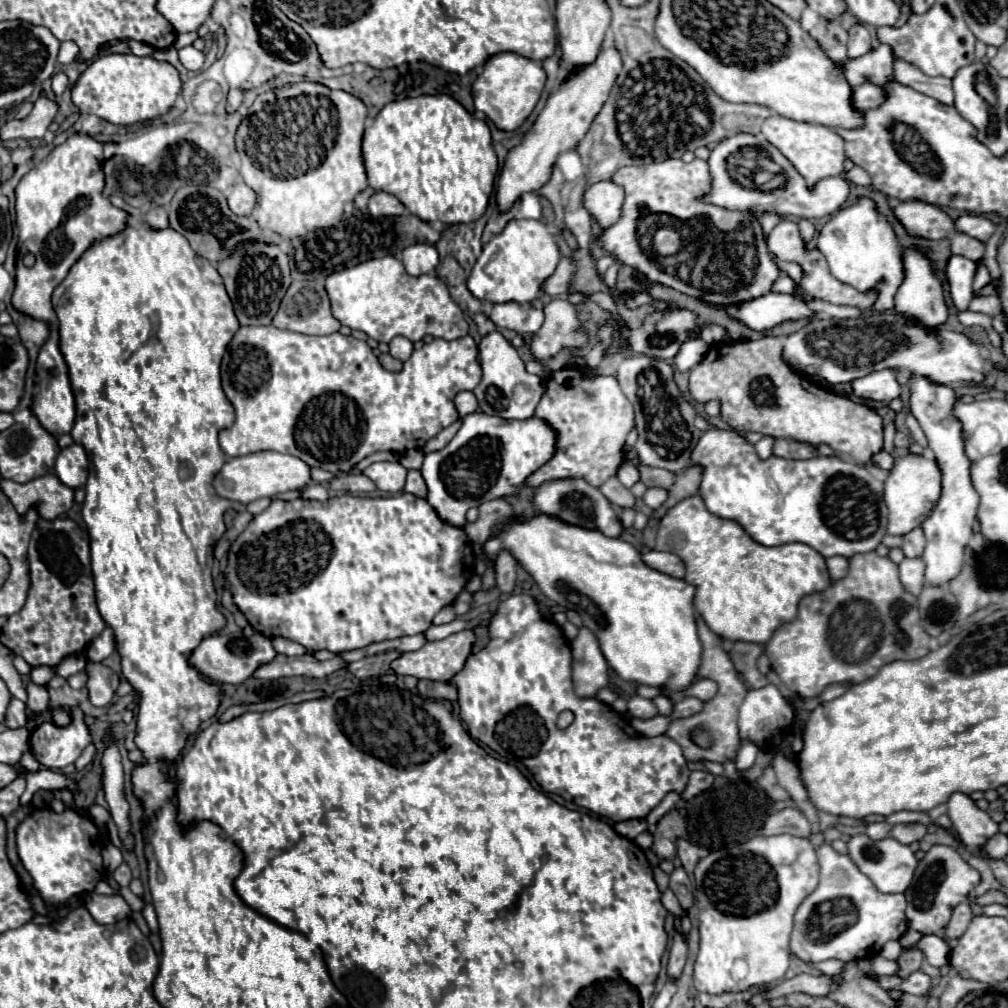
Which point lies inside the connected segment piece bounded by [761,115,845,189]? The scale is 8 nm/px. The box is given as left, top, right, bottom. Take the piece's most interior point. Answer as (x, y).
(816, 152)

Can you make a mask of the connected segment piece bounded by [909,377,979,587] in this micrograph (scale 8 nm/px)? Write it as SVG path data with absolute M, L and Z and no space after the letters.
M911 377L909 389L911 389L911 413L921 423L921 427L929 439L929 447L935 451L937 465L943 471L941 499L935 505L935 509L929 513L929 517L921 523L923 533L927 537L927 547L921 555L921 559L927 565L925 581L941 587L941 585L947 585L951 579L955 579L963 569L963 551L973 535L973 523L975 523L975 513L977 513L977 505L979 505L979 495L971 485L971 477L969 477L971 463L963 449L961 423L951 413L953 403L957 401L953 389L947 385L931 383L925 377Z

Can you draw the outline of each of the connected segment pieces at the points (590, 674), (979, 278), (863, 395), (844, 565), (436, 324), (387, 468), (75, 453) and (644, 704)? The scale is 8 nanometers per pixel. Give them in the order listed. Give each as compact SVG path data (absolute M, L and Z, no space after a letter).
M581 627L571 641L571 653L575 693L579 697L595 697L595 693L609 683L609 665L593 631Z
M979 261L979 267L977 267L977 273L975 273L975 283L973 283L973 287L975 287L975 289L983 289L987 283L991 283L991 273L989 273L989 269L983 265L983 261Z
M891 369L875 371L861 379L855 379L851 387L853 387L853 395L857 395L859 399L871 399L871 401L889 403L901 395L901 387L895 379L895 371Z
M829 557L827 559L827 569L829 569L829 575L831 575L833 581L843 579L849 571L849 561L845 557Z
M391 255L331 273L325 281L325 289L331 299L333 317L341 325L365 331L383 343L389 343L397 335L415 343L425 335L453 341L469 333L469 325L461 315L463 311L451 299L447 285L435 275L411 277L403 263Z
M373 463L363 471L363 475L367 475L379 491L399 493L405 487L407 469L401 463Z
M77 443L61 449L55 461L55 475L71 489L83 487L89 473L89 457L85 449Z
M633 695L627 703L627 711L631 717L637 717L637 719L651 719L657 715L657 709L653 705L651 699L641 699L639 695Z

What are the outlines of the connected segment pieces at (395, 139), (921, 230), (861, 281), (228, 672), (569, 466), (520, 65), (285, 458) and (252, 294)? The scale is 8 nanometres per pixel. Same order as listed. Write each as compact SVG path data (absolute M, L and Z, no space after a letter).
M423 95L385 105L373 125L365 129L363 161L369 185L375 191L395 195L421 221L441 221L445 225L477 221L489 207L497 175L497 155L491 145L487 123L475 119L449 95Z
M903 201L893 209L893 213L911 237L947 239L953 233L953 219L935 205L923 201Z
M859 199L857 205L839 209L819 231L817 249L825 255L831 275L845 285L855 287L861 293L877 291L873 309L887 311L895 305L895 293L903 283L903 251L897 245L897 237L883 215L875 211L871 199Z
M233 633L233 635L211 635L207 639L201 641L201 645L191 653L191 665L195 665L205 677L219 681L219 683L245 683L249 677L253 677L253 673L271 663L275 659L277 651L273 649L273 643L269 637L265 637L263 633L255 633L251 637L247 637L245 633Z
M577 367L561 369L545 383L545 395L535 411L535 417L543 419L557 433L557 443L555 443L555 455L543 467L539 467L535 473L531 473L527 477L527 485L537 487L549 479L583 477L587 483L601 487L601 483L605 483L605 479L617 475L617 469L625 461L623 445L625 445L627 433L633 429L635 421L633 421L633 405L629 403L629 399L625 399L615 377L599 375L597 379L587 381L587 377Z
M497 53L487 59L483 73L473 83L475 109L483 111L497 129L515 131L535 109L545 87L545 71L539 63L517 53Z
M259 451L245 457L229 459L219 471L219 475L215 477L215 491L219 497L247 505L261 497L273 497L285 491L303 489L309 483L311 483L311 467L299 457L277 453L277 451Z
M243 243L235 249L235 253L229 259L219 261L215 267L225 281L225 287L231 297L239 323L243 327L271 325L275 313L279 311L279 303L281 303L287 287L291 285L289 257L275 245Z

